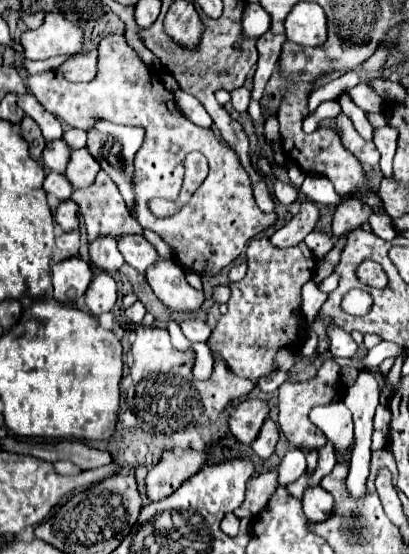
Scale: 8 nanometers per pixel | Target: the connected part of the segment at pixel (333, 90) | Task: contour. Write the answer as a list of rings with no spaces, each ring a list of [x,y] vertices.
[[[351,71],[312,91],[308,98],[308,110],[314,112],[322,102],[338,99],[344,93],[348,94],[349,90],[359,82],[359,76],[355,71]]]

